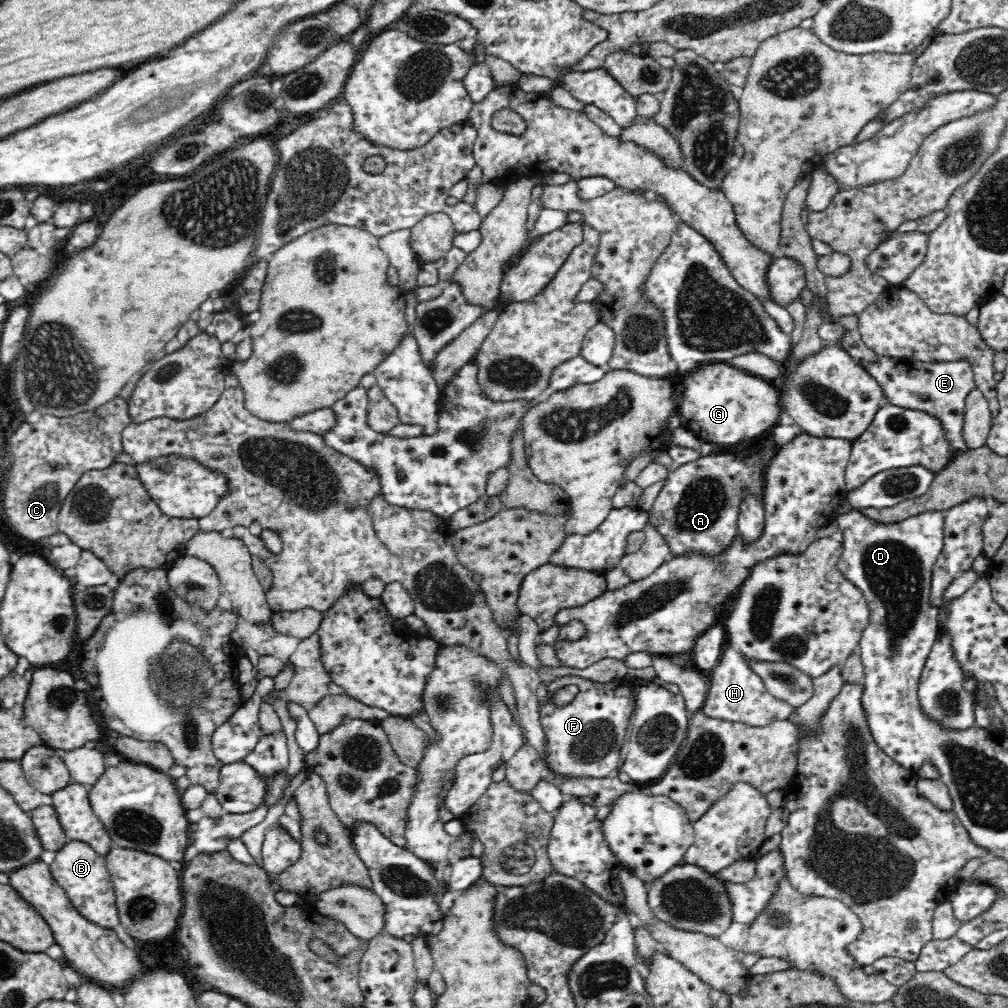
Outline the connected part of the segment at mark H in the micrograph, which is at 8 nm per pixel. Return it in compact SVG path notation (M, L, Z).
M732 646L724 649L718 664L706 676L709 691L701 711L707 717L724 722L740 722L746 726L769 726L772 722L789 720L795 709L789 702L772 696L763 678L752 670L749 660Z

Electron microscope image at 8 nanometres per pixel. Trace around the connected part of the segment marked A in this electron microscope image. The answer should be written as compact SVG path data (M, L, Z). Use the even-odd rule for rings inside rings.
M768 446L756 456L738 460L732 454L701 456L695 462L680 465L666 479L649 511L649 524L664 537L672 556L698 553L721 557L738 535L741 502L748 496L762 500L766 492L766 470L782 446Z

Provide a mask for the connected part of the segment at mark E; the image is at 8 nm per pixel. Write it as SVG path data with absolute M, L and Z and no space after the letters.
M883 356L875 363L864 361L863 367L878 381L883 394L889 402L910 410L926 411L936 417L944 429L953 459L966 456L972 450L966 445L964 430L965 400L975 388L975 378L970 363L956 362L920 362L910 358L892 358Z

